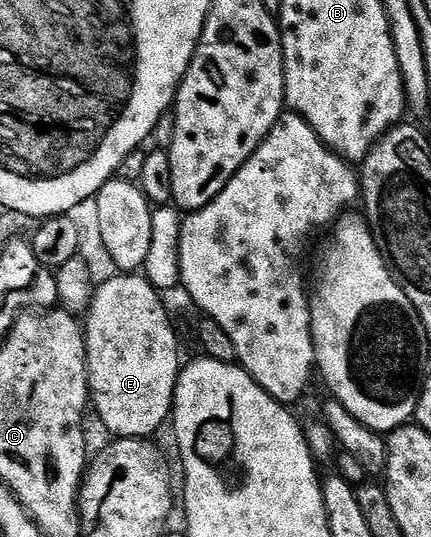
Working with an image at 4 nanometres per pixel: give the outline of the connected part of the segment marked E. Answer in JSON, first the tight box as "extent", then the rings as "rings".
{"extent":[83,275,183,438],"rings":[[[117,275],[96,286],[83,321],[85,363],[89,367],[89,395],[97,417],[113,432],[114,438],[152,438],[161,424],[170,420],[177,376],[183,360],[177,350],[177,333],[169,322],[169,313],[161,302],[162,294],[144,275]]]}

